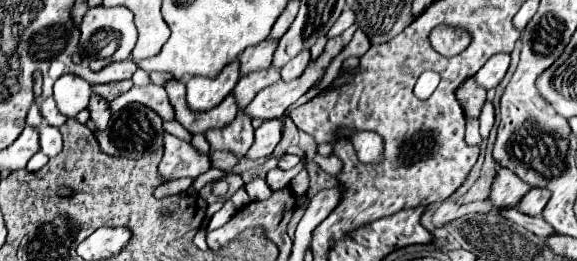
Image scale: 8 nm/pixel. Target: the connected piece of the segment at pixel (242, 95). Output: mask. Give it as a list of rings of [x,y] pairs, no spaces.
[[[267,68],[267,70],[259,70],[259,72],[253,72],[249,76],[243,76],[239,78],[233,94],[235,94],[235,102],[239,108],[245,108],[255,96],[259,90],[275,84],[279,80],[279,72],[275,68]]]

